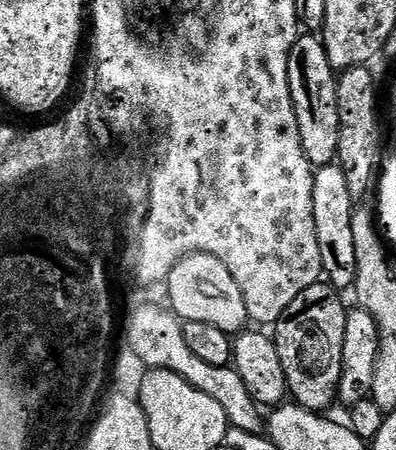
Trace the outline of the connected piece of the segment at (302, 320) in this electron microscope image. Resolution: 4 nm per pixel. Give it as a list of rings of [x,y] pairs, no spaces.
[[[321,282],[302,290],[274,325],[274,339],[282,370],[286,374],[288,396],[311,412],[327,413],[336,400],[344,376],[344,339],[349,309],[339,300],[337,289]]]

